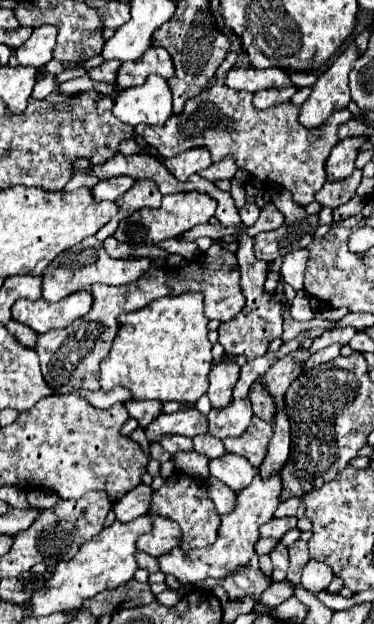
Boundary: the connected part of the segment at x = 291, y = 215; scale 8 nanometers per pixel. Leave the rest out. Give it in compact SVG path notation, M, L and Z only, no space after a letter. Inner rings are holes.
M275 189L273 201L277 207L285 207L285 223L275 231L257 233L253 237L255 257L269 263L289 255L289 251L307 247L313 239L315 229L319 227L317 215L307 215L305 209L299 209L301 205L293 203L289 191Z

